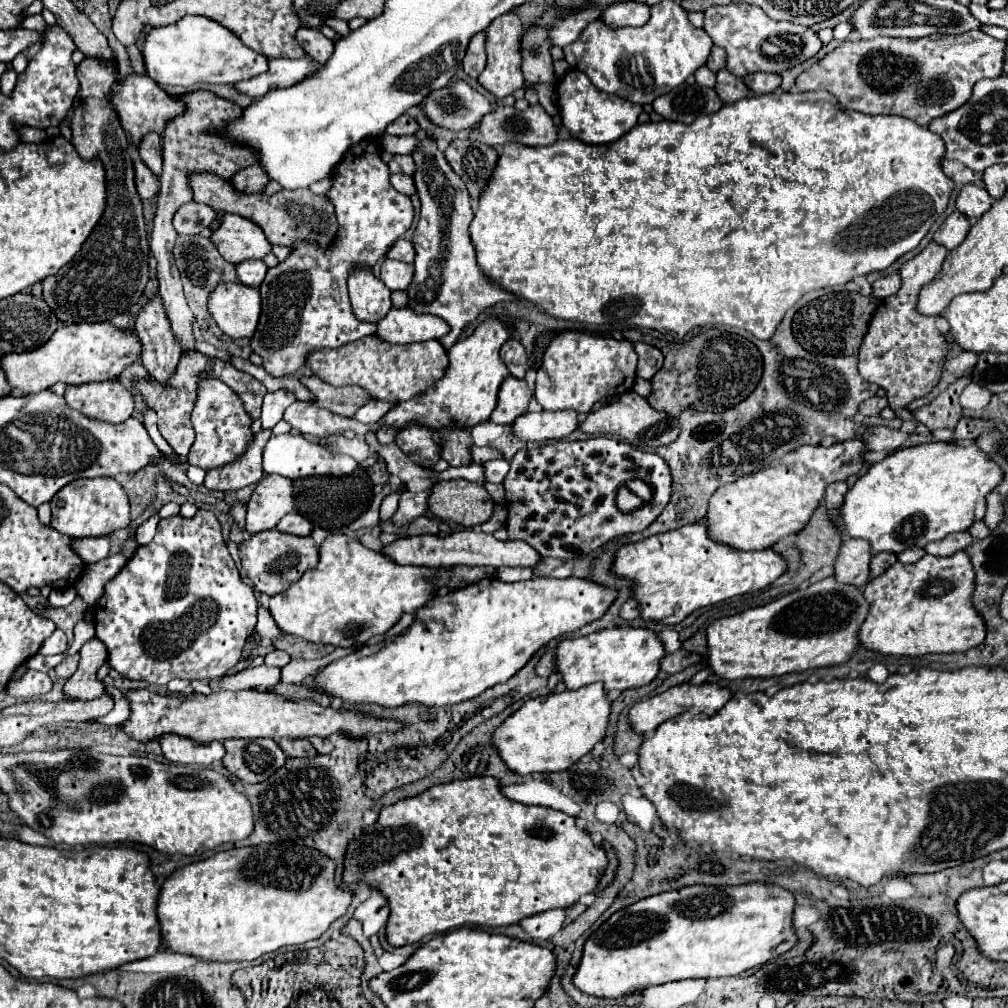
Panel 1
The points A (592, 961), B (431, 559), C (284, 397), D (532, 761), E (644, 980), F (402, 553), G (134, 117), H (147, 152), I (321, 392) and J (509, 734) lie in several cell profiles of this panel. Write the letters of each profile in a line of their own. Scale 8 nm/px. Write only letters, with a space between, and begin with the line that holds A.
A E
B F
C
D J
G
H
I

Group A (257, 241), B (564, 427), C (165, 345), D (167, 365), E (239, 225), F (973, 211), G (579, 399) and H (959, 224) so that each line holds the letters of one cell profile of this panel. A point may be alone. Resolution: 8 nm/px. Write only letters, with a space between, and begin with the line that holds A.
A E
B
C D
F
G
H

